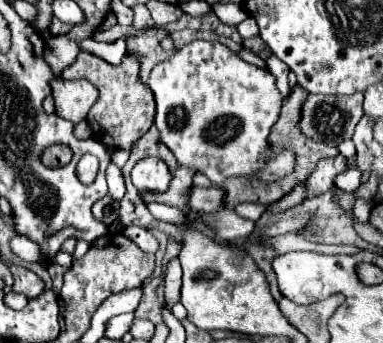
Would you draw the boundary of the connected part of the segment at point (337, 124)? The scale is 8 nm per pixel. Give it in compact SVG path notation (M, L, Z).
M362 93L354 95L308 95L300 129L306 137L338 147L340 141L354 135L354 127L362 113Z

